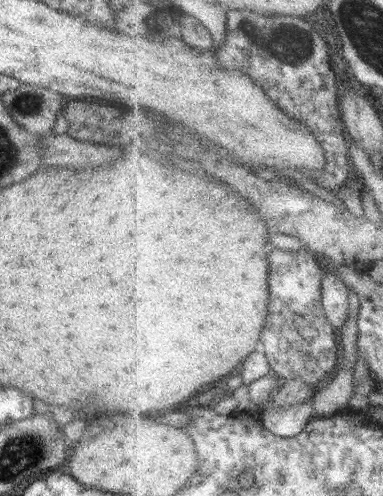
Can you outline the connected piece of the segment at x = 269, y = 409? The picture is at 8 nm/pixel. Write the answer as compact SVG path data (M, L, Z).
M315 401L293 405L293 407L267 406L262 410L260 417L263 423L281 437L295 437L303 433L310 421L315 417Z

